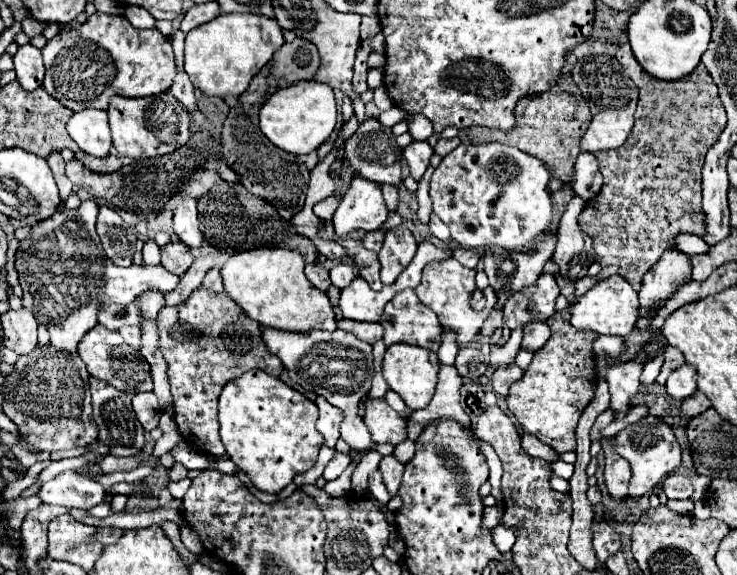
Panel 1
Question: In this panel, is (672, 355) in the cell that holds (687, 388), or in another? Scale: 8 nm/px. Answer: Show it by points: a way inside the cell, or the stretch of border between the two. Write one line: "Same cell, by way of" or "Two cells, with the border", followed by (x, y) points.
Two cells, with the border (664, 387), (667, 378), (669, 378), (669, 376), (675, 370), (677, 370), (677, 368), (680, 368), (681, 366), (683, 366), (683, 364), (686, 363)

